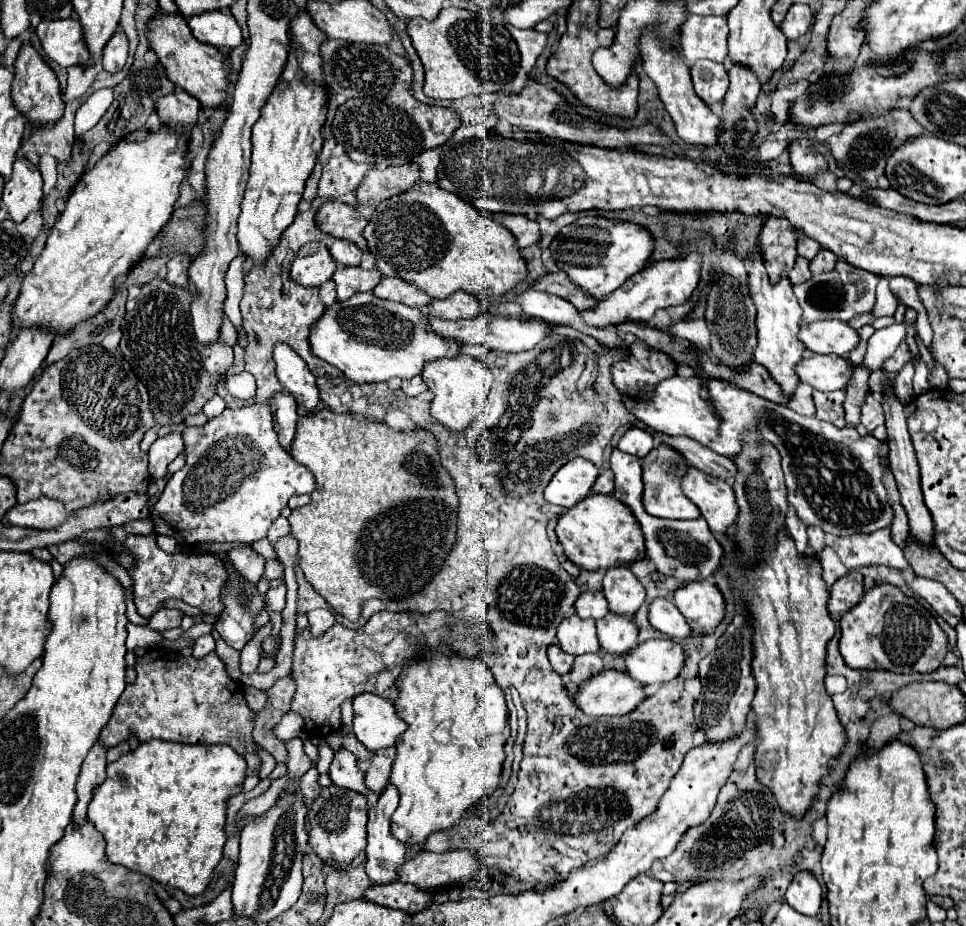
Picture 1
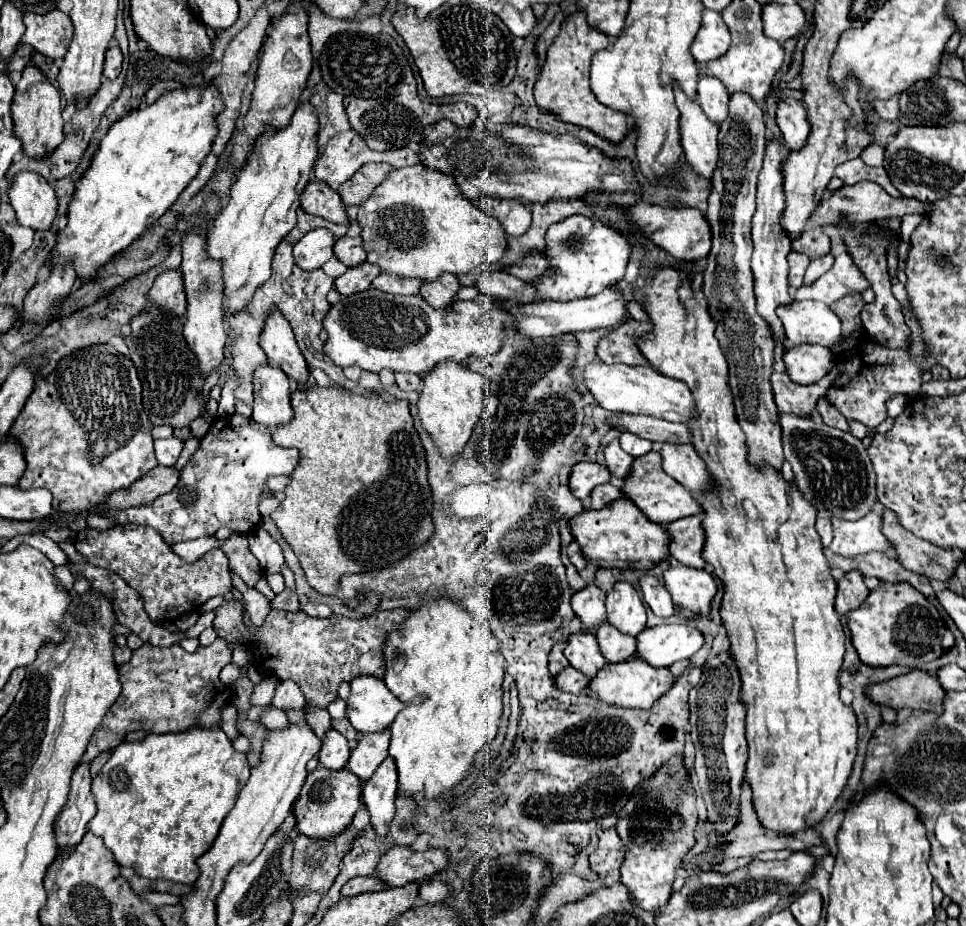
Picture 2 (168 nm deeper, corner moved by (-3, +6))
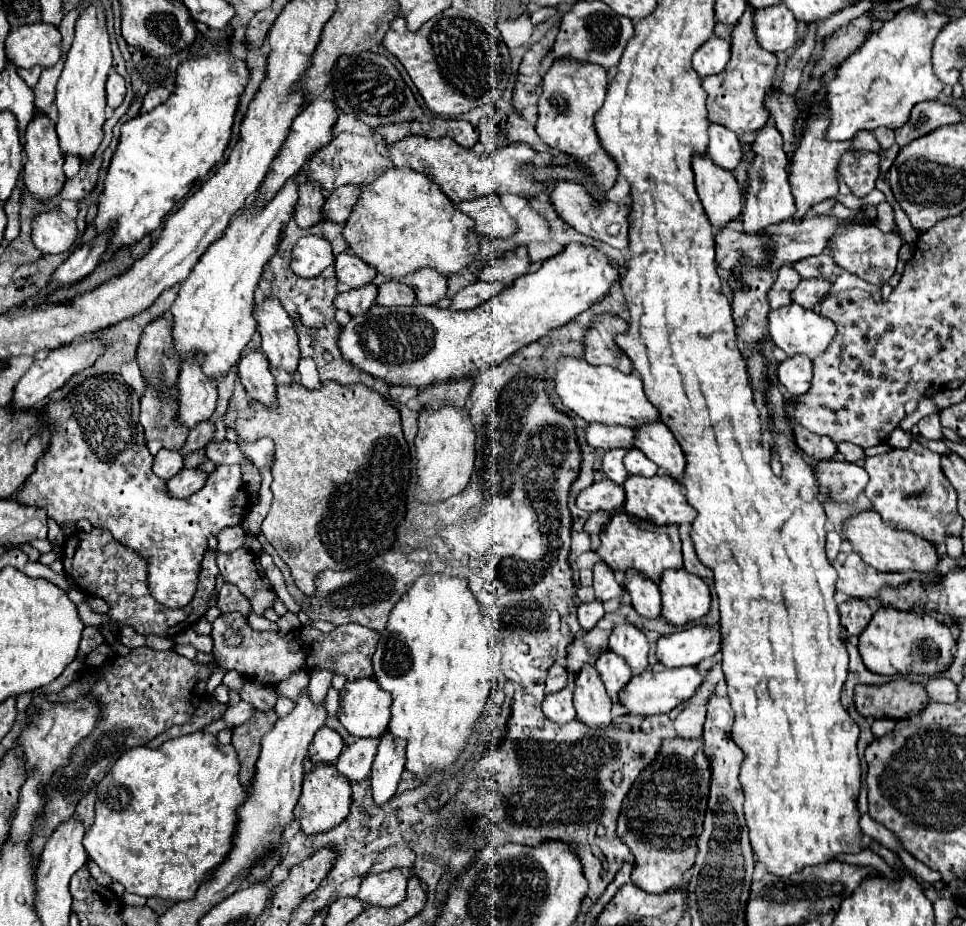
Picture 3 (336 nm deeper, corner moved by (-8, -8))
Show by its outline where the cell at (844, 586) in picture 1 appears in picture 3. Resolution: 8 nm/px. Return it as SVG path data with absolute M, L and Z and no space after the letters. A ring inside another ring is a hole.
M847 599L839 605L839 617L841 617L841 637L857 637L867 623L873 617L873 611L869 605L861 599Z

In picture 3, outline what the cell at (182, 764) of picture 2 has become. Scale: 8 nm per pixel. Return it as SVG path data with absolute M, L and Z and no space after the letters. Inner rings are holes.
M195 731L165 741L157 749L129 749L97 785L95 821L85 833L83 847L91 861L119 881L129 893L189 901L205 875L229 853L237 823L237 807L243 801L245 789L239 783L237 753L233 747L219 745L217 737L211 733Z

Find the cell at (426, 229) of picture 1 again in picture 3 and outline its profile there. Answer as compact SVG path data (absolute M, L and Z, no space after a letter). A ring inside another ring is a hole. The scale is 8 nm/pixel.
M393 169L377 177L371 185L365 185L361 199L353 209L353 215L345 223L343 237L353 249L353 253L357 253L357 257L363 259L367 265L375 267L377 273L389 279L399 279L401 283L409 285L417 295L417 303L421 305L437 305L437 301L447 297L447 277L461 273L465 267L477 261L481 253L481 241L479 241L481 235L473 231L473 219L457 211L451 199L445 193L441 193L441 187L437 187L425 173L417 173L413 169L397 169L397 171Z

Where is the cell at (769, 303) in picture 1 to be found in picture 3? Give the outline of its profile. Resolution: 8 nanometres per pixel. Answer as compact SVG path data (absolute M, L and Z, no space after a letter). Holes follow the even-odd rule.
M765 125L757 139L753 141L753 151L757 153L753 167L749 171L749 185L745 193L745 213L743 213L743 231L761 239L767 239L765 229L775 223L791 221L797 207L793 203L791 187L789 187L789 175L787 175L787 153L783 151L783 139L781 133L775 127Z

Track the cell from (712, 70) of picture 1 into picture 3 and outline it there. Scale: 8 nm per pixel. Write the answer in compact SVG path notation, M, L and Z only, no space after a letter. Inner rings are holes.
M721 123L709 125L709 157L715 165L733 171L741 159L741 141Z

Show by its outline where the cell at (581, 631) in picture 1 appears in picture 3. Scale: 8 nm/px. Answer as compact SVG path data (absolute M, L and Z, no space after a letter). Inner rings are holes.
M587 665L575 675L575 709L577 719L593 729L607 727L611 723L611 699L597 675L595 665Z

